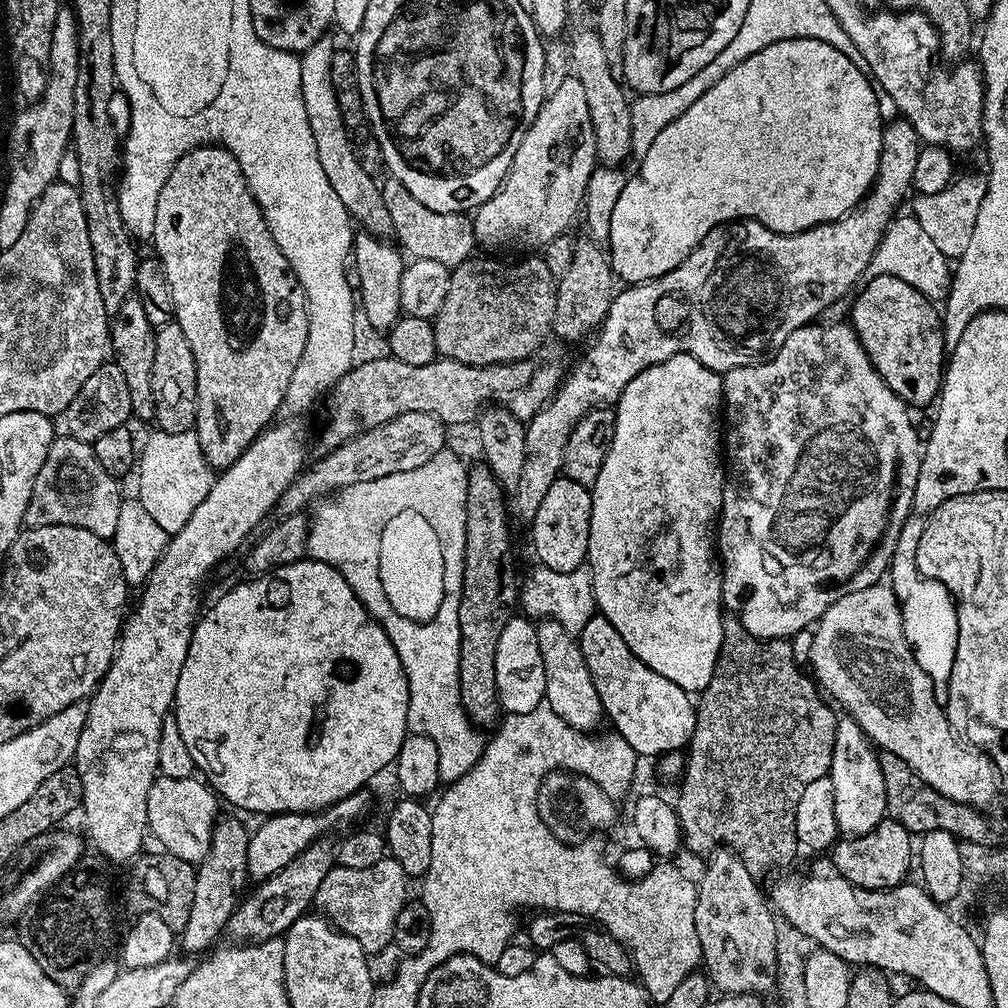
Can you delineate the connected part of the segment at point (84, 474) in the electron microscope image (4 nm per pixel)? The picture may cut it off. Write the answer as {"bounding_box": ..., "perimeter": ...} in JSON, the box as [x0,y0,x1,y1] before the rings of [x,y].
{"bounding_box":[24,436,122,538],"perimeter":[[[61,436],[53,439],[50,450],[46,454],[46,462],[42,462],[42,470],[34,478],[34,486],[30,494],[30,502],[26,506],[24,524],[29,528],[38,526],[78,526],[90,530],[90,534],[98,534],[110,538],[117,529],[119,506],[122,501],[122,493],[118,485],[117,477],[108,476],[92,453],[92,445],[83,444],[74,438]]]}

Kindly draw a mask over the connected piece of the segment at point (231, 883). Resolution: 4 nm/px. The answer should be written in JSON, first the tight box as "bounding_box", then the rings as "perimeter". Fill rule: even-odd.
{"bounding_box":[182,819,249,953],"perimeter":[[[221,819],[212,829],[210,850],[196,868],[194,906],[190,906],[190,918],[186,918],[186,926],[182,933],[186,951],[207,953],[217,943],[215,940],[219,938],[220,932],[222,936],[227,929],[228,920],[236,911],[236,906],[245,891],[244,882],[249,881],[247,864],[249,835],[249,829],[244,829],[236,820]]]}

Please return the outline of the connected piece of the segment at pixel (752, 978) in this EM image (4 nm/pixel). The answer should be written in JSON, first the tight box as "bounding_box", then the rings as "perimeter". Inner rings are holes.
{"bounding_box":[694,850,777,996],"perimeter":[[[717,850],[707,857],[704,877],[699,877],[694,906],[694,930],[698,930],[698,942],[703,967],[713,989],[729,996],[751,996],[772,992],[777,987],[775,956],[775,928],[777,917],[766,895],[759,888],[757,877],[746,870],[743,862],[731,850]]]}

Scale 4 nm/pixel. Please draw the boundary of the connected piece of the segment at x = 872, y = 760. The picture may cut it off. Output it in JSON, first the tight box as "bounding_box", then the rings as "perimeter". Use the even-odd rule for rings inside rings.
{"bounding_box":[828,718,888,837],"perimeter":[[[851,718],[837,719],[834,754],[828,777],[834,786],[834,814],[841,835],[862,837],[885,818],[888,808],[879,753],[858,722]]]}

